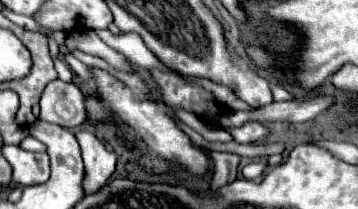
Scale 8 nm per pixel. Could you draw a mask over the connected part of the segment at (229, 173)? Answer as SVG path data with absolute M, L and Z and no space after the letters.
M211 152L213 158L213 182L211 190L217 190L237 178L237 168L241 158L237 154L227 154L227 152Z

